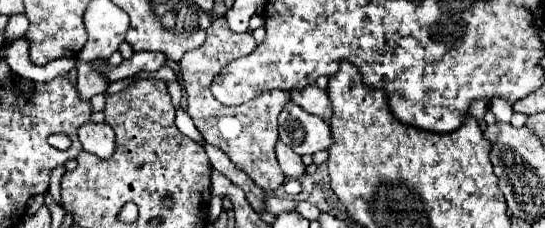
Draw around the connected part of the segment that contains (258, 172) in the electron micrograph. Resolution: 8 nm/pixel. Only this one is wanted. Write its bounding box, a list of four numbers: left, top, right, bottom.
[179,18,289,192]

